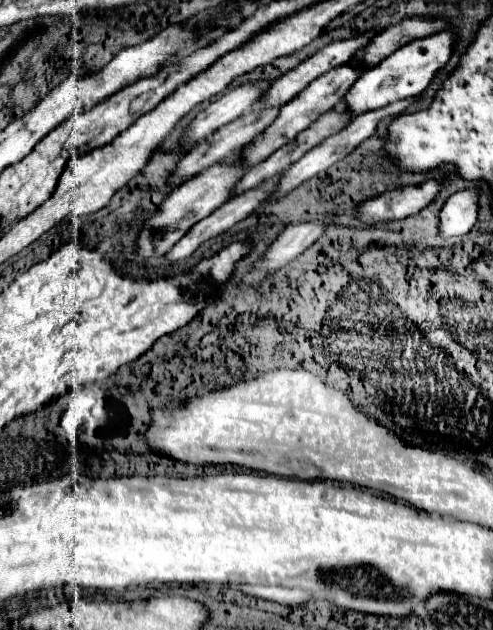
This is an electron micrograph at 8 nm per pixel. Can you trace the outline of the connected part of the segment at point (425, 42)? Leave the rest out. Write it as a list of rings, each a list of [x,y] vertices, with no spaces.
[[[452,29],[406,43],[404,47],[400,47],[398,51],[382,59],[378,65],[366,69],[366,73],[360,75],[360,79],[352,85],[350,93],[344,97],[344,105],[350,107],[354,115],[360,115],[360,113],[384,107],[388,103],[422,93],[430,85],[434,75],[450,61],[454,43],[456,43],[456,35]]]

